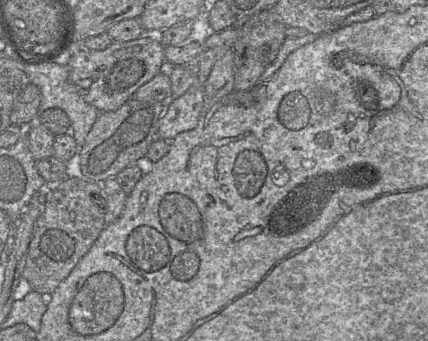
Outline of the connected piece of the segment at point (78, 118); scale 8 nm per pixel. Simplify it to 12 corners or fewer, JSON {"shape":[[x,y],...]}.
{"shape":[[65,61],[22,62],[41,93],[38,115],[65,111],[82,147],[101,112],[69,80]]}

